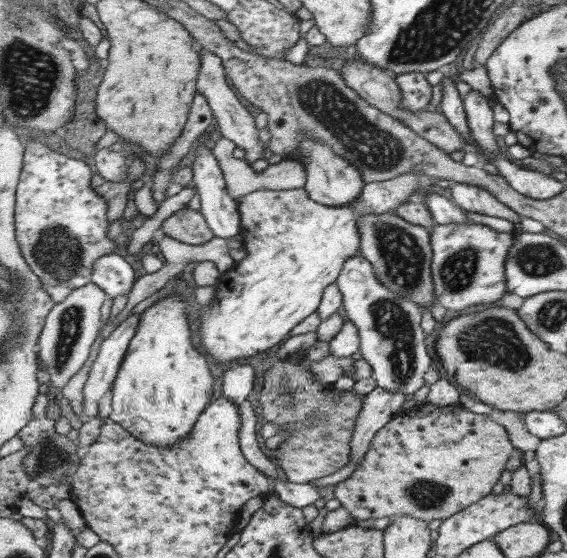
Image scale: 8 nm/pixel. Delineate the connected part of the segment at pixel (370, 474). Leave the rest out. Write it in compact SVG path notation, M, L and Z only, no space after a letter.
M457 402L441 407L431 403L422 403L419 407L410 409L404 413L398 413L387 425L384 425L378 431L378 434L371 442L369 451L365 454L362 464L346 480L334 486L334 497L342 504L342 507L347 509L347 512L355 521L384 517L395 519L397 516L411 516L425 521L447 520L449 517L461 513L464 509L479 502L493 491L493 487L501 479L501 475L503 475L505 465L507 465L509 459L514 455L519 455L519 451L515 450L516 448L512 442L511 435L509 435L508 428L498 421L489 419L487 414L472 413Z

